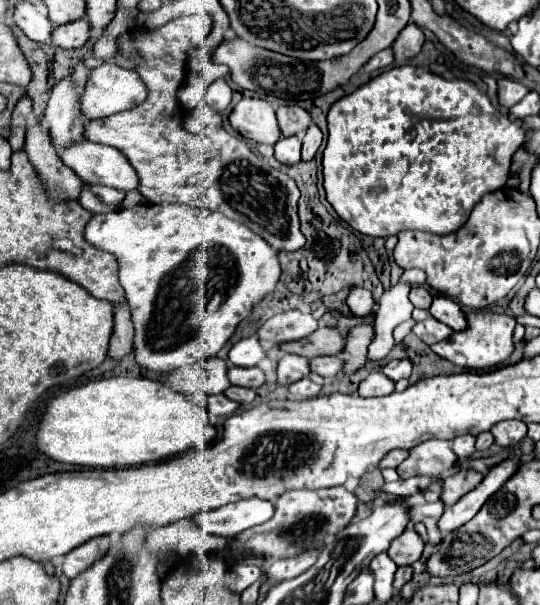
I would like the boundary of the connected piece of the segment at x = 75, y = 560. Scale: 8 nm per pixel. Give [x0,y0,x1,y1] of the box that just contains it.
[63,537,109,581]

